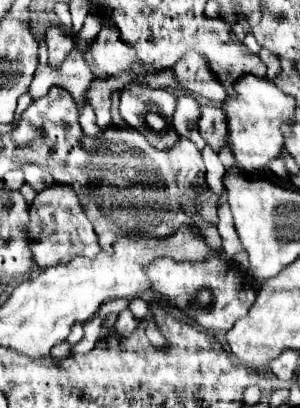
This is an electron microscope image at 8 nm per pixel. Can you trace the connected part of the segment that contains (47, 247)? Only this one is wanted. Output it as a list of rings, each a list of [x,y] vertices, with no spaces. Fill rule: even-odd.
[[[56,184],[38,192],[34,204],[30,206],[30,246],[38,266],[42,268],[70,262],[74,256],[96,256],[100,252],[92,222],[86,218],[78,196],[70,186]]]

